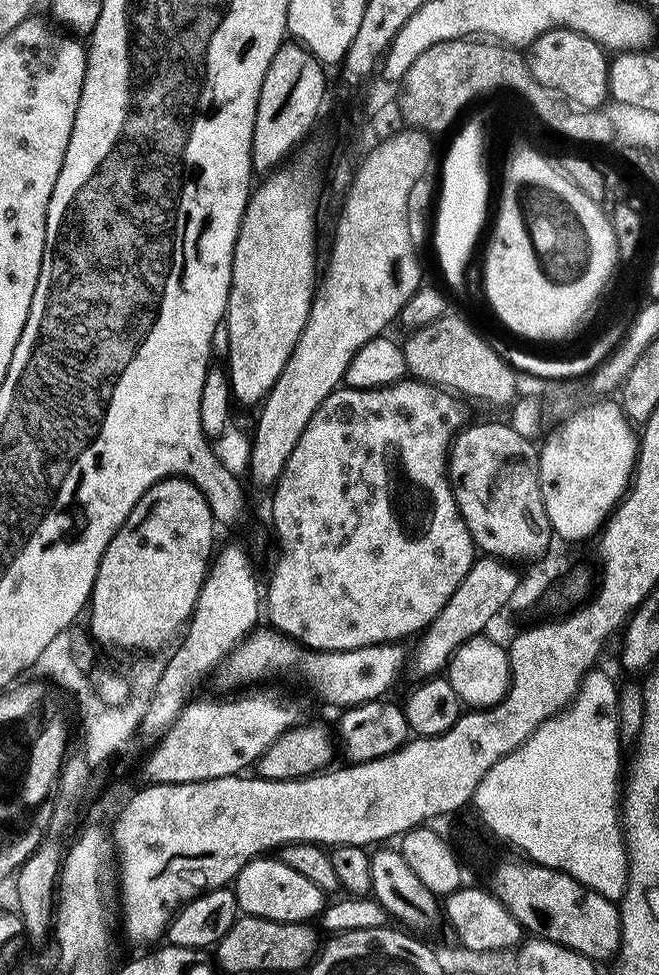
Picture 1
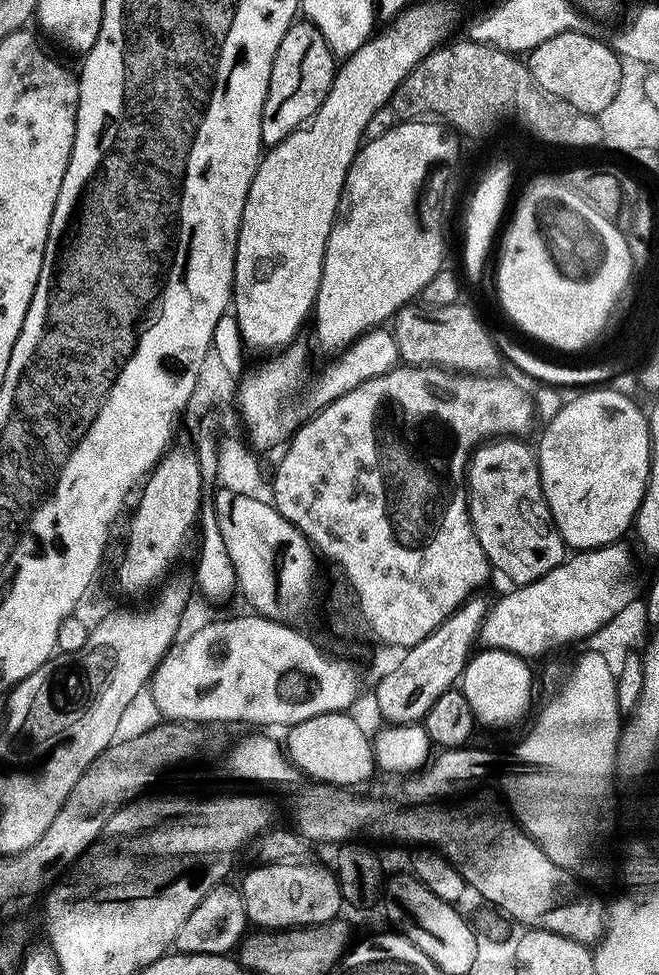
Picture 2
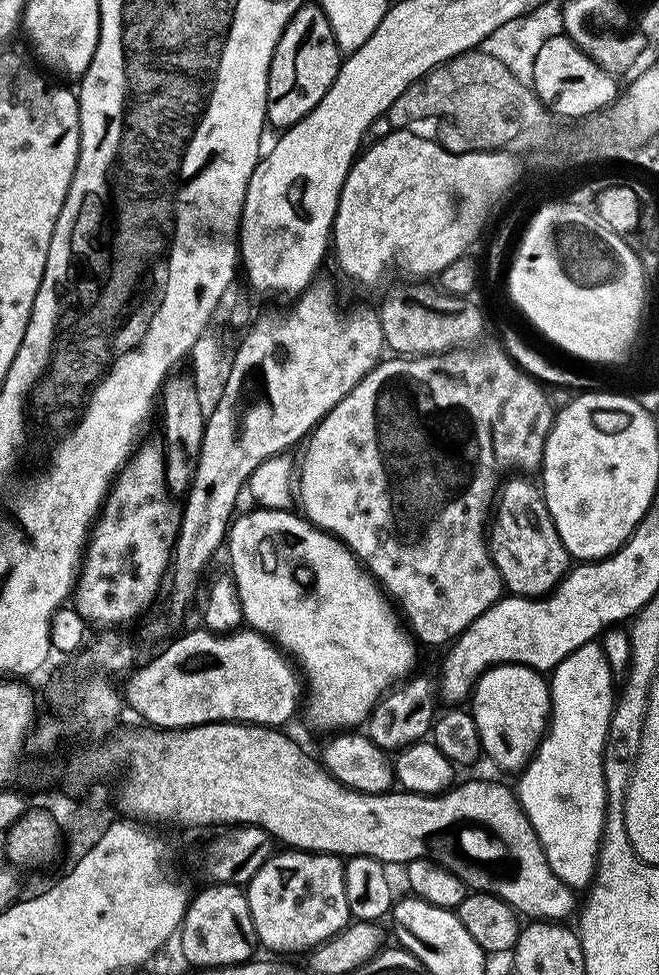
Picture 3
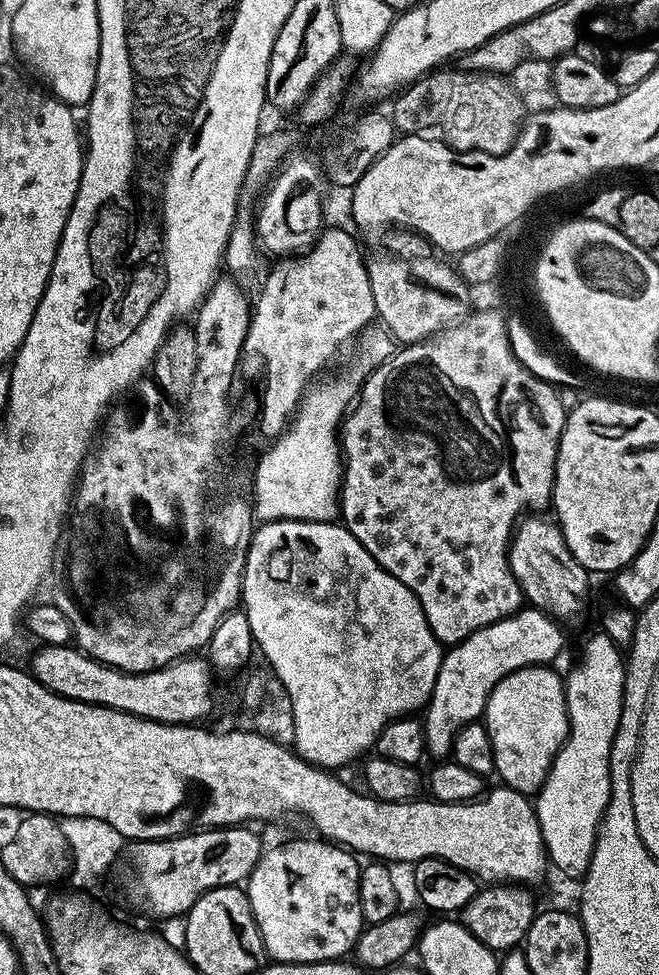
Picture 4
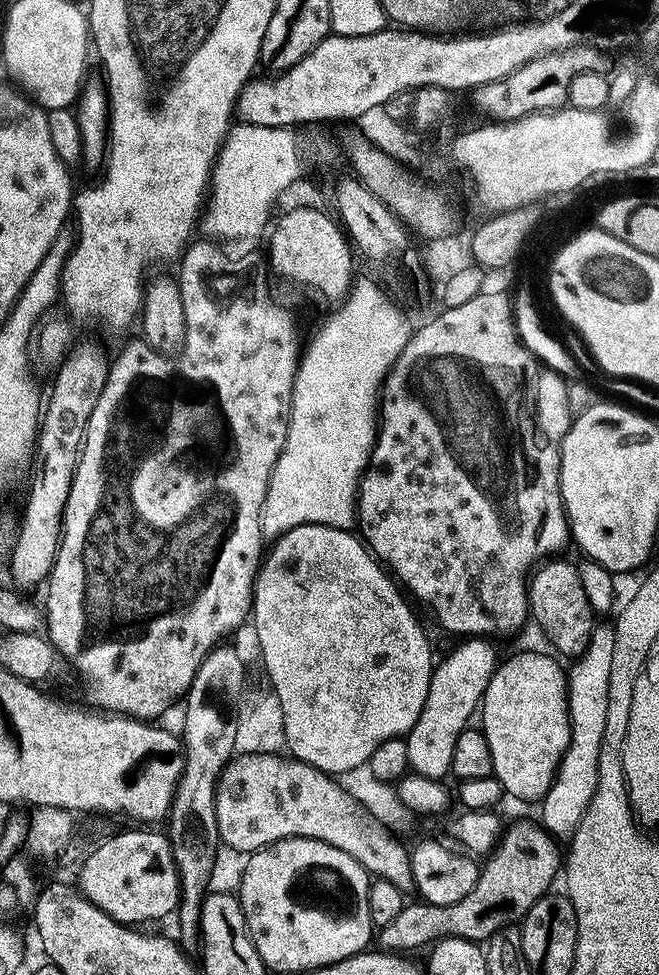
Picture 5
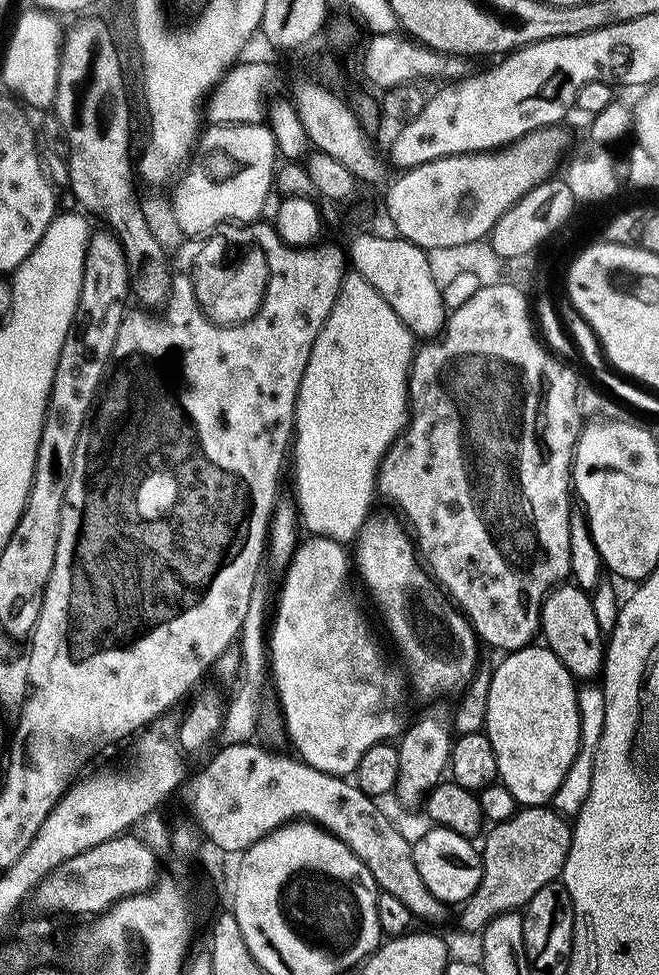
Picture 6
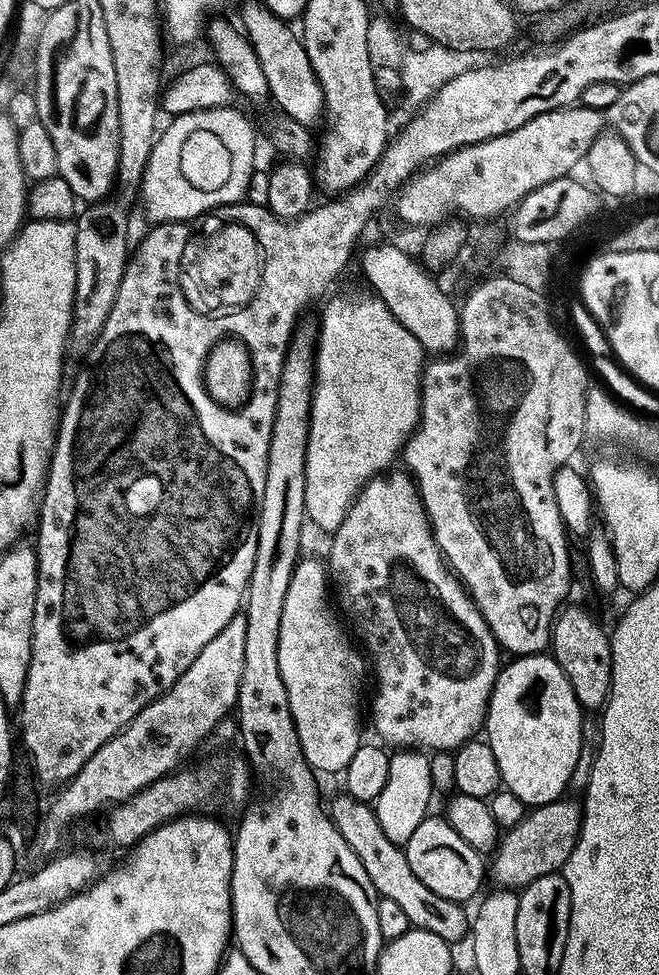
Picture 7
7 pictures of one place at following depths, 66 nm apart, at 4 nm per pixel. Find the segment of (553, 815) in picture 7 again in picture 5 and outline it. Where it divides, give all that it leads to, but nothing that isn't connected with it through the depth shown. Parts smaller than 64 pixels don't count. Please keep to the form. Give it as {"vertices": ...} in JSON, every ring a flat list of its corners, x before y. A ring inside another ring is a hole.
{"vertices":[[518,822,505,831,496,851,481,869,475,890,453,904,438,906,425,902,405,905,401,917,381,929,378,944,383,951,408,954,410,950,436,944,445,938,462,939,477,944,490,942,505,928,521,923,530,910,549,892,559,870,564,866,559,843,539,824]]}

